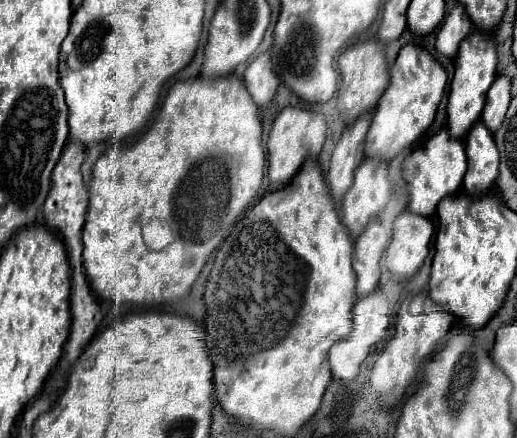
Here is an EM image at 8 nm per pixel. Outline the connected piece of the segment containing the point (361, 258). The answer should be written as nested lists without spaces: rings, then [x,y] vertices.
[[[375,219],[365,227],[361,239],[355,241],[355,253],[353,253],[353,269],[357,273],[357,285],[355,285],[355,295],[357,299],[367,297],[377,289],[381,267],[379,261],[389,245],[391,231]]]

